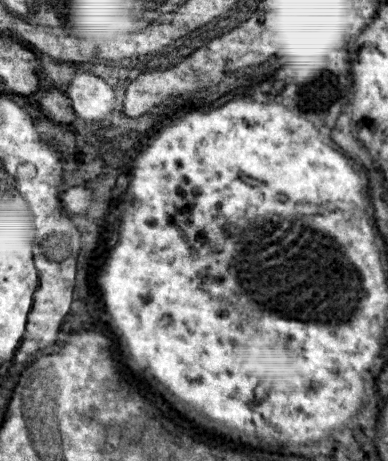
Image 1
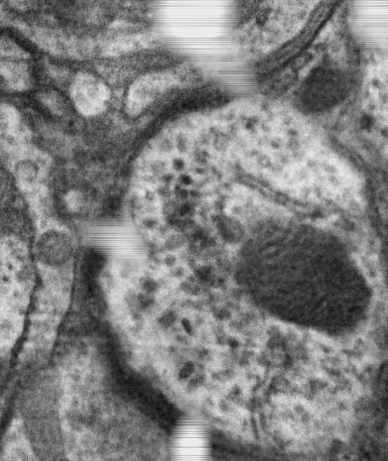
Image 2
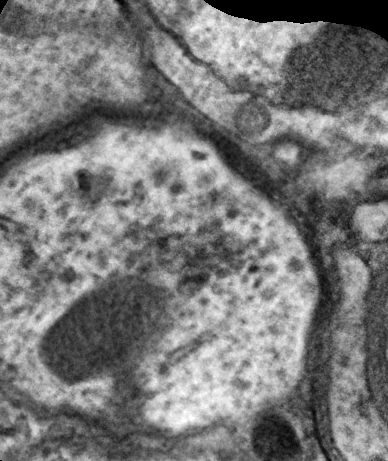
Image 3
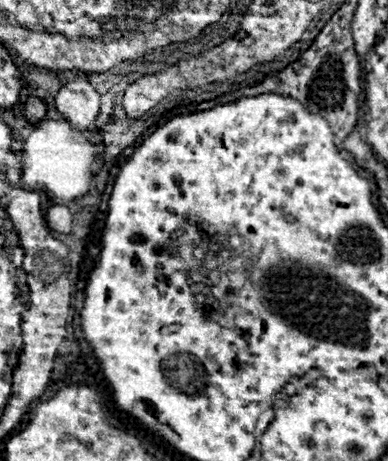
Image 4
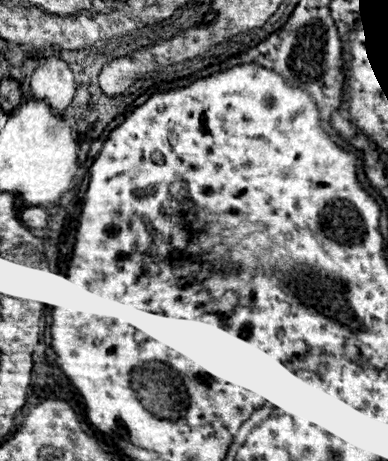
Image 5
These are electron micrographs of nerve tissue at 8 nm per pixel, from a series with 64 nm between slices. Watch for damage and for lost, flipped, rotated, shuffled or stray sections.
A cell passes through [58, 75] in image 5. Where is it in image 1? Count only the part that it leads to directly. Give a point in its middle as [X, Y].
[95, 100]

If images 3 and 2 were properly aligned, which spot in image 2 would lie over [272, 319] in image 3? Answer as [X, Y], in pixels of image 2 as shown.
[222, 140]

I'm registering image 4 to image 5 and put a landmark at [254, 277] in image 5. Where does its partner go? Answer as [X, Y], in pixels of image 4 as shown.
[265, 306]

